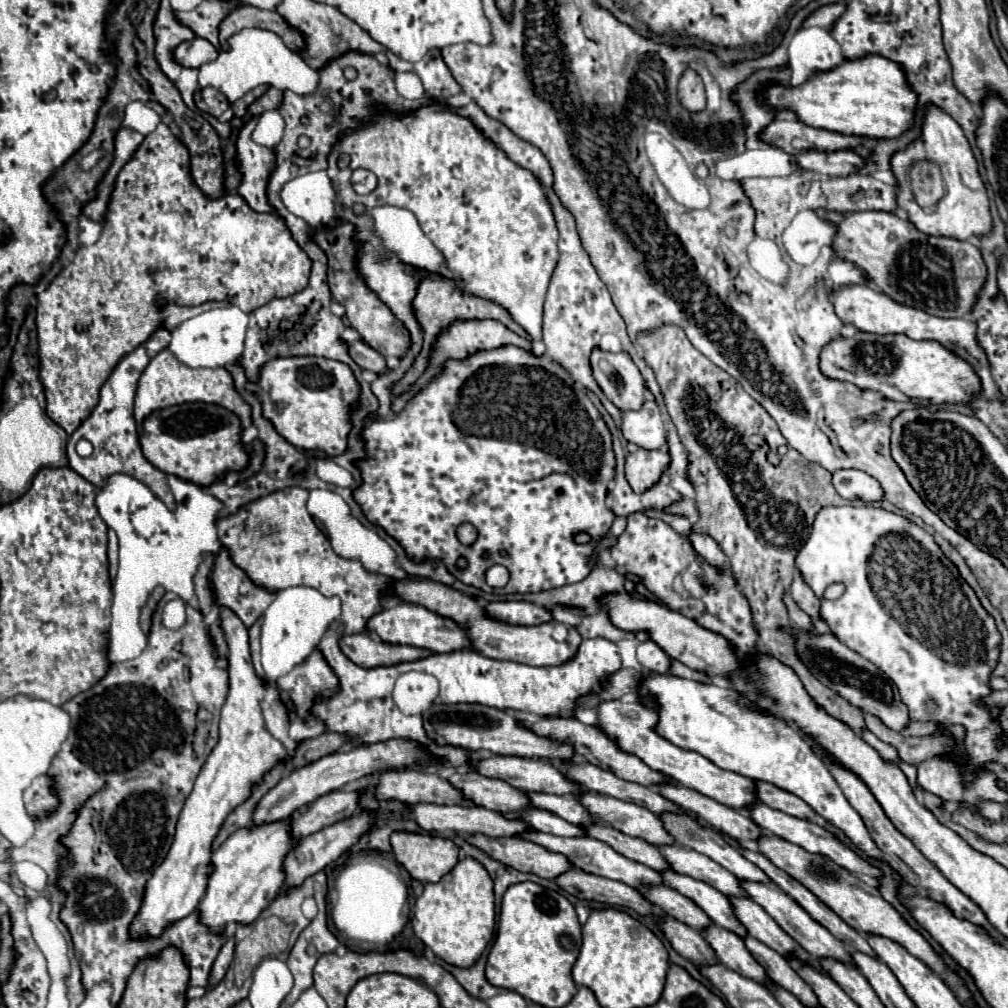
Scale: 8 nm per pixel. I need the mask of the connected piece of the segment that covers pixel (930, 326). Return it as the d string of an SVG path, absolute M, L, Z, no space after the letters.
M851 284L851 286L843 286L843 288L833 288L831 290L831 302L833 302L835 314L841 318L841 322L853 324L861 332L871 332L871 334L903 332L911 340L935 340L935 342L943 344L949 352L957 354L959 358L967 360L973 366L973 370L977 372L977 376L981 380L981 390L977 392L979 398L989 400L989 402L993 402L993 400L1003 402L1005 400L1005 396L999 392L997 384L993 382L985 352L975 342L977 326L973 326L971 320L967 320L967 318L937 318L937 316L925 314L923 310L901 306L901 304L893 302L891 298L885 298L885 294L873 290L869 284Z

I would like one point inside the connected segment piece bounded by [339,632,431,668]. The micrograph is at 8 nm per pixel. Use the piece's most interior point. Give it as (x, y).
(366, 650)

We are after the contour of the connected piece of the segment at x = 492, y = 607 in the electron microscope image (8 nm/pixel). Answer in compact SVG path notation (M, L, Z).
M491 602L485 606L485 610L489 616L505 620L509 624L531 626L531 624L543 624L553 620L547 608L535 606L531 602Z

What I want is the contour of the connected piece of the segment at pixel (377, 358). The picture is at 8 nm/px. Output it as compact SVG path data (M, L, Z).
M349 342L349 344L347 344L347 350L349 350L349 356L351 356L363 370L371 370L371 372L375 372L375 374L387 370L383 356L377 354L373 348L369 348L369 346L363 344L363 342Z

